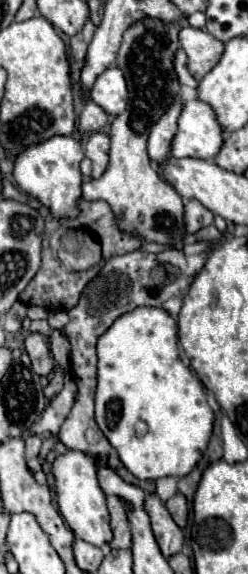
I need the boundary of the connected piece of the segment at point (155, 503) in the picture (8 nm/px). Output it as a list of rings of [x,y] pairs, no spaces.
[[[155,492],[145,498],[145,512],[151,518],[151,528],[153,528],[153,534],[157,538],[157,544],[159,544],[163,556],[169,558],[169,556],[181,552],[183,532],[171,520],[171,514],[167,512],[165,504],[161,502],[161,498]]]

